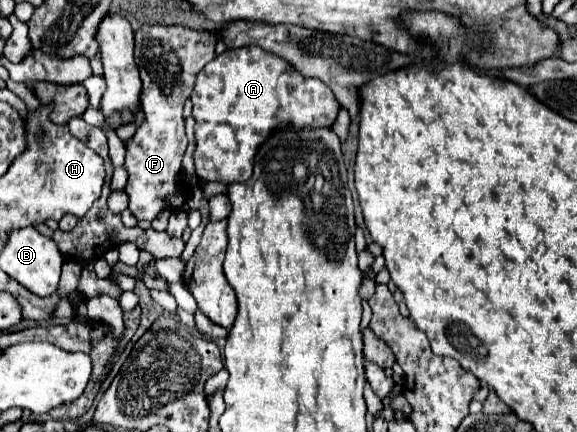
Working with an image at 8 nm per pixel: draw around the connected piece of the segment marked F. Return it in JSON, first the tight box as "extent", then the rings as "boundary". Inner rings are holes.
{"extent":[125,24,217,220],"boundary":[[[143,24],[135,30],[135,60],[141,72],[141,110],[145,114],[143,122],[137,126],[135,134],[125,142],[125,168],[129,172],[127,182],[127,196],[129,196],[129,210],[137,220],[153,220],[163,208],[179,210],[187,202],[187,194],[181,190],[181,158],[187,150],[187,136],[185,136],[185,120],[183,120],[183,104],[193,90],[195,76],[215,58],[215,44],[217,36],[209,32],[197,32],[183,26],[159,26],[159,24]]]}

